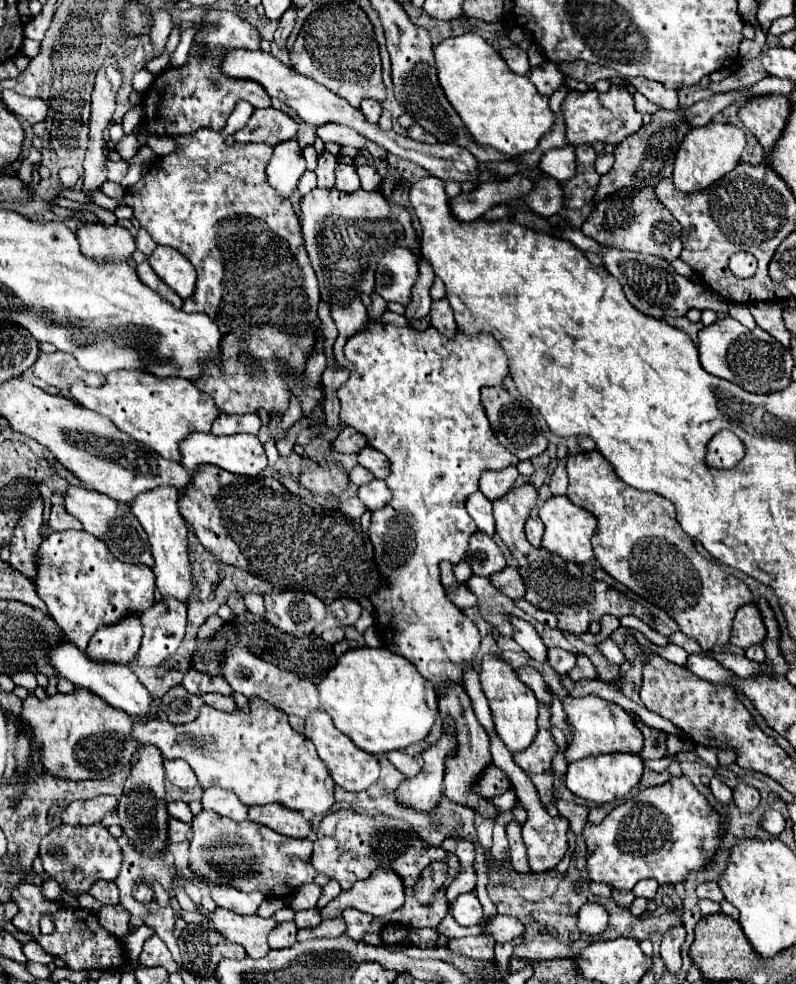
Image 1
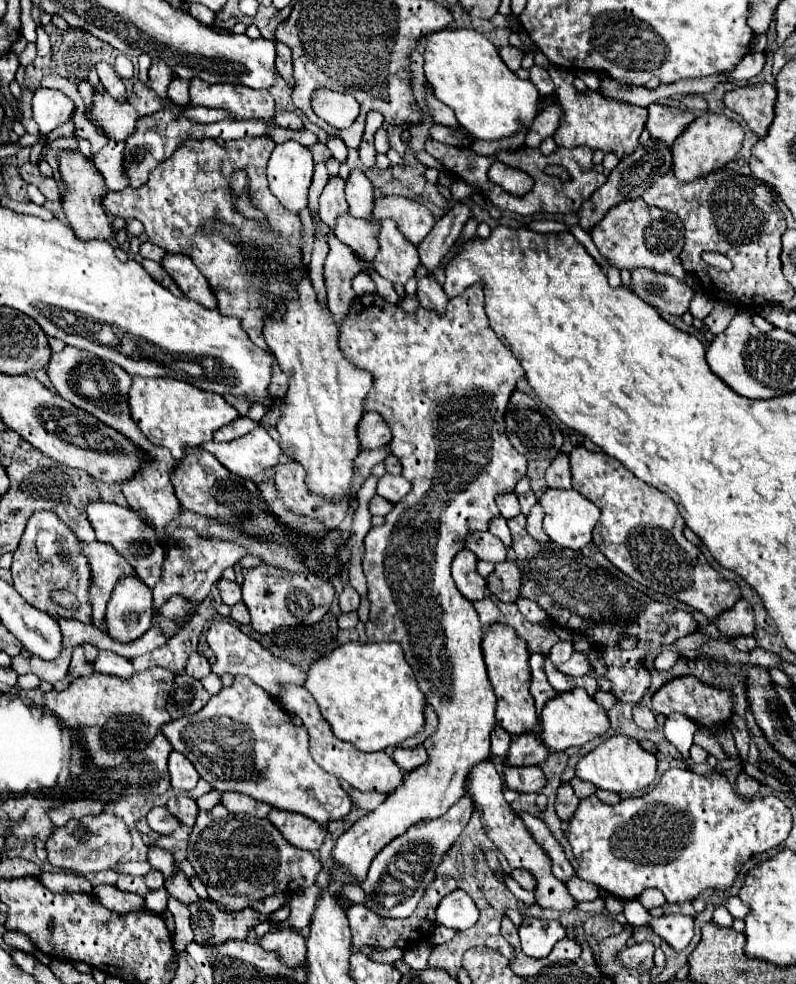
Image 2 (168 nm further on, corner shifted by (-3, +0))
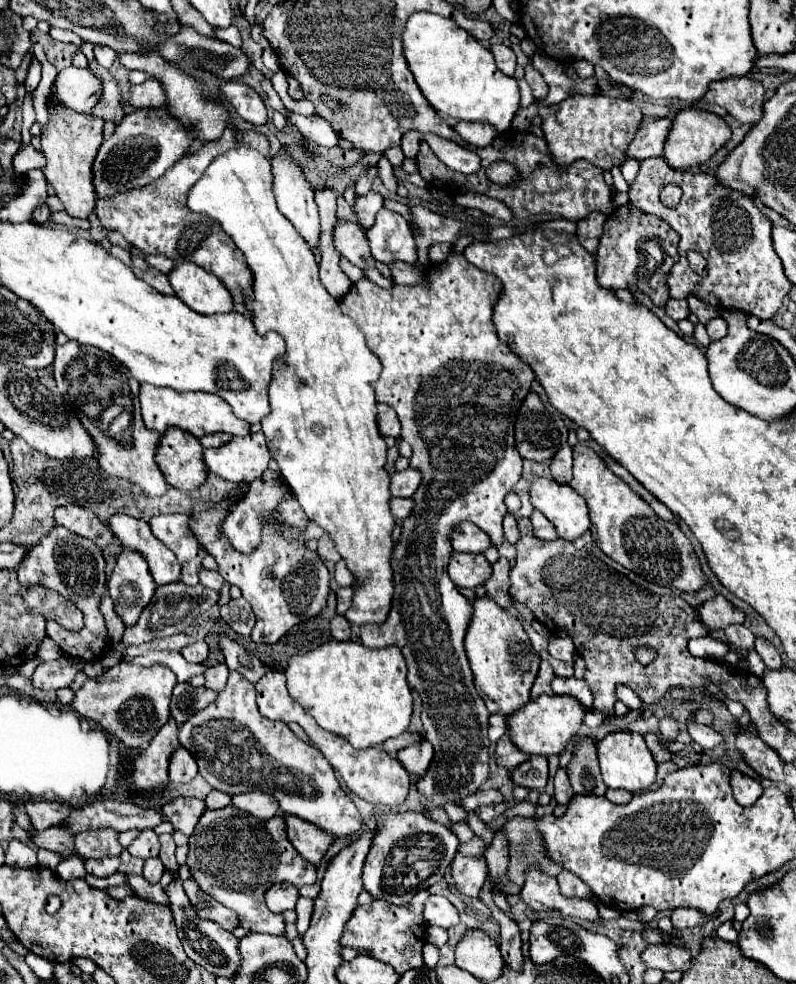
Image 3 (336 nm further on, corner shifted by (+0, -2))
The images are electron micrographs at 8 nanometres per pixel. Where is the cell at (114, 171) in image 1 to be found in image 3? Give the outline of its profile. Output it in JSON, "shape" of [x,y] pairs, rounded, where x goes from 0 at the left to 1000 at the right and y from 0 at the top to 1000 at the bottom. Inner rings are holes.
{"shape":[[[33,96],[30,105],[28,107],[28,128],[26,128],[26,137],[28,145],[36,146],[39,143],[38,130],[45,123],[45,116],[41,109],[40,97]]]}

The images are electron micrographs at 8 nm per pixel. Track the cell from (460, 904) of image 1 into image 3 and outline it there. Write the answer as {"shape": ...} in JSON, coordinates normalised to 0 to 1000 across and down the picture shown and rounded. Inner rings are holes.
{"shape":[[[540,910],[533,918],[533,936],[535,940],[550,940],[558,944],[565,944],[568,940],[575,938],[575,926],[570,920],[553,910]]]}

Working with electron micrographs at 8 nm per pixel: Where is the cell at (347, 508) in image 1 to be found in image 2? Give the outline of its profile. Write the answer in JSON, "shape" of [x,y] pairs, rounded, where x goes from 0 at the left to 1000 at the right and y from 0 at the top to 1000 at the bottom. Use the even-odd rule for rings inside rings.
{"shape":[[[471,503],[464,511],[466,523],[486,523],[486,519],[491,519],[491,515],[494,513],[489,509],[481,509],[481,505],[476,505],[476,503]]]}

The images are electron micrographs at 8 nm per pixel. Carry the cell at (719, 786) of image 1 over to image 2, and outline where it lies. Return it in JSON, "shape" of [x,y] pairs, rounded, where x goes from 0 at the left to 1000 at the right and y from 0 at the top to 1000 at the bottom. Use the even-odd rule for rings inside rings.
{"shape":[[[843,725],[835,733],[835,749],[851,759],[862,774],[867,774],[866,759],[871,757],[871,747],[876,737],[856,725]]]}

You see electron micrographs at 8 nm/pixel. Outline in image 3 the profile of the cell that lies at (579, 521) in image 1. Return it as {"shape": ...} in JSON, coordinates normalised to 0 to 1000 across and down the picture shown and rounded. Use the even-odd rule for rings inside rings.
{"shape":[[[673,485],[666,493],[666,511],[698,534],[701,546],[721,550],[741,536],[736,509],[711,491]]]}

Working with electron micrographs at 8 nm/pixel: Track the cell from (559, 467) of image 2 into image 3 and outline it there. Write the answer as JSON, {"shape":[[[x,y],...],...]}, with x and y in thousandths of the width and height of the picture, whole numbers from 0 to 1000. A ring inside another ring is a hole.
{"shape":[[[706,452],[706,456],[693,464],[691,471],[693,485],[701,487],[704,491],[714,491],[719,487],[719,454]]]}

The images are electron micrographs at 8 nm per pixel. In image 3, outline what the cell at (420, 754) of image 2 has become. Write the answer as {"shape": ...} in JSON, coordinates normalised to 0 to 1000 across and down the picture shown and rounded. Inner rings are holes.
{"shape":[[[528,753],[528,755],[520,755],[515,759],[508,759],[500,763],[500,773],[508,777],[508,782],[513,786],[520,786],[520,788],[533,788],[535,782],[540,779],[543,775],[543,769],[545,769],[545,761],[538,753]]]}

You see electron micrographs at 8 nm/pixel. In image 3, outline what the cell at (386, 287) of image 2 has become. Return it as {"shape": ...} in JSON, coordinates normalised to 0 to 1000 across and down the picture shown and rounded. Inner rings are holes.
{"shape":[[[425,225],[422,235],[420,235],[420,249],[427,255],[427,259],[437,261],[440,267],[452,273],[470,271],[470,267],[472,267],[465,257],[462,243],[447,227]]]}

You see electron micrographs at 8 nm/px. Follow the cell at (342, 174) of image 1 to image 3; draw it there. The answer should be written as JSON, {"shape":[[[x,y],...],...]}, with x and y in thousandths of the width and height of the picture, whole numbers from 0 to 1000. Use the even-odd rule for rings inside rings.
{"shape":[[[465,194],[457,200],[447,200],[447,223],[450,223],[450,227],[457,233],[465,233],[470,229],[470,221],[472,221],[475,212],[480,212],[480,208],[482,208],[482,202],[470,194]]]}

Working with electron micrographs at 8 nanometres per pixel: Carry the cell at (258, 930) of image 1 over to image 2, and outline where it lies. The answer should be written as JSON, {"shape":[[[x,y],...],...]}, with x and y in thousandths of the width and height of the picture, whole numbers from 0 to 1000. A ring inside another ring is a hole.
{"shape":[[[222,883],[222,889],[220,889],[217,893],[207,895],[207,901],[210,901],[210,905],[212,905],[215,912],[225,914],[225,916],[232,918],[235,922],[242,920],[242,916],[245,916],[245,918],[250,916],[250,910],[247,910],[245,903],[237,899],[237,895],[235,895],[235,891],[230,889],[227,883]]]}

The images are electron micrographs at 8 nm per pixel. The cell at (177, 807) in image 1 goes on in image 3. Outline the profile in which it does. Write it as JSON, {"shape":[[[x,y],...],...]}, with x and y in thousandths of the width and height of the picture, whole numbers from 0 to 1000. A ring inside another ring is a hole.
{"shape":[[[221,810],[204,818],[204,828],[219,838],[221,845],[229,845],[231,849],[244,847],[246,836],[256,824],[259,824],[256,814],[244,810]]]}

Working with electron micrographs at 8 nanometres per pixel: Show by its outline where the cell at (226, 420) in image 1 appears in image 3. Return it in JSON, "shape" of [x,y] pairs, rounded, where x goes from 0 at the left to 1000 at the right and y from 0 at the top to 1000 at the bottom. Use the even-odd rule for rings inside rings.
{"shape":[[[266,440],[266,442],[256,442],[251,446],[251,452],[254,454],[276,454],[276,452],[286,450],[289,446],[291,446],[291,442],[286,442],[286,440]]]}

